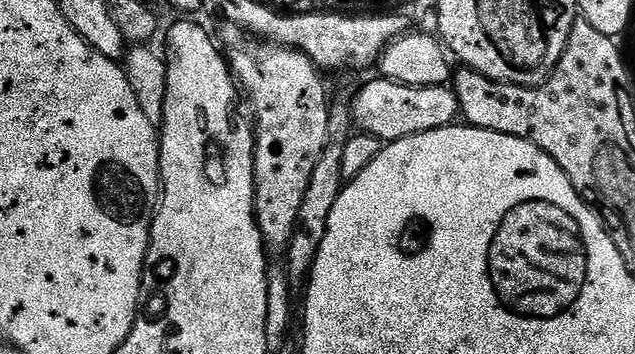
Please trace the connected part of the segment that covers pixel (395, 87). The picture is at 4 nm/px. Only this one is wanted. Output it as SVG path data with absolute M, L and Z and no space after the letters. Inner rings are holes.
M380 76L374 77L374 82L369 82L361 91L357 98L352 99L353 121L356 129L363 134L370 134L380 138L382 143L398 142L400 138L406 138L412 134L422 134L438 130L444 126L454 125L458 121L459 111L457 108L457 91L444 86L404 86L398 82L392 82L390 78Z

